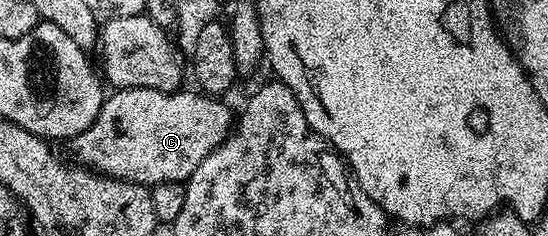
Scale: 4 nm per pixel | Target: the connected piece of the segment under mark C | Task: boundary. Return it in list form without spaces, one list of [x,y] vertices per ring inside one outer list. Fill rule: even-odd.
[[[118,89],[110,92],[101,102],[95,123],[91,123],[87,131],[71,138],[72,156],[94,173],[102,173],[104,177],[114,177],[120,181],[134,181],[146,187],[188,181],[205,156],[225,142],[235,124],[235,113],[221,102],[224,100],[216,96],[200,91],[185,92],[164,93],[154,89]]]

